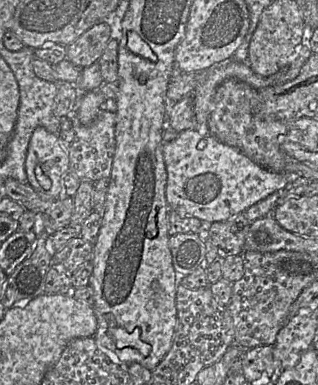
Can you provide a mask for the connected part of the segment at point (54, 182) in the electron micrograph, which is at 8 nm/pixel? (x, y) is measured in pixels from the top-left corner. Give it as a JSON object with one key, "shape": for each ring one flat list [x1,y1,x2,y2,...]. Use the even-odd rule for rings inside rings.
{"shape":[[36,127,29,141,24,167,27,183,42,199,66,197,62,190,69,159,57,134]]}

